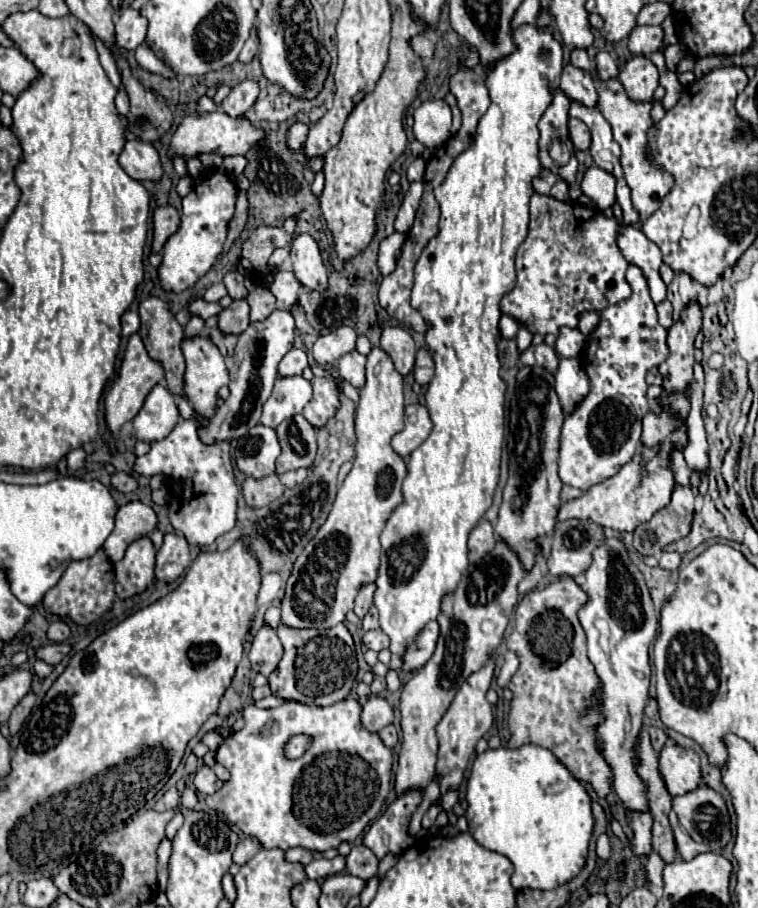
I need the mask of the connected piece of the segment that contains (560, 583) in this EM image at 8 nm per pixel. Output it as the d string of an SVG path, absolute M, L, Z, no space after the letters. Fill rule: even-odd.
M560 577L544 589L530 591L516 605L516 625L506 645L512 647L514 635L524 635L522 641L528 651L516 649L520 667L508 683L508 689L514 693L508 717L512 735L508 747L516 749L528 743L546 747L578 781L590 783L598 797L606 797L612 771L596 749L594 725L602 719L590 709L590 703L594 703L592 693L600 687L600 679L586 657L586 635L576 615L586 601L586 593L572 577Z

